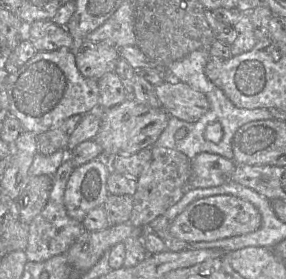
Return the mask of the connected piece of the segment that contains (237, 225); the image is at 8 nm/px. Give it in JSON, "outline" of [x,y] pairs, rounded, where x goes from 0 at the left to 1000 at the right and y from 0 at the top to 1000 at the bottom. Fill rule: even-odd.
{"outline":[[[752,699],[661,731],[594,803],[598,839],[661,875],[738,867],[881,835],[909,817],[916,781],[899,746],[853,713],[808,699]]]}

